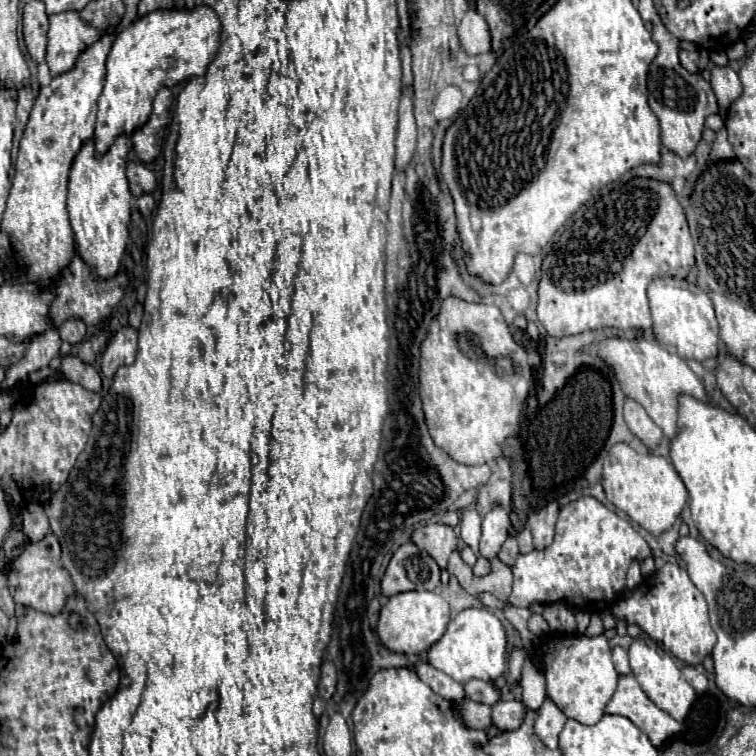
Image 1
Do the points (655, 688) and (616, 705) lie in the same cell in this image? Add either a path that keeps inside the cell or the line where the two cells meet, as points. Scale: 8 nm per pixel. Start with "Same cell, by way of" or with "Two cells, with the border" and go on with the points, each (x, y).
Two cells, with the border (631, 673), (636, 677), (646, 696), (658, 708), (668, 712), (674, 720), (683, 723)

